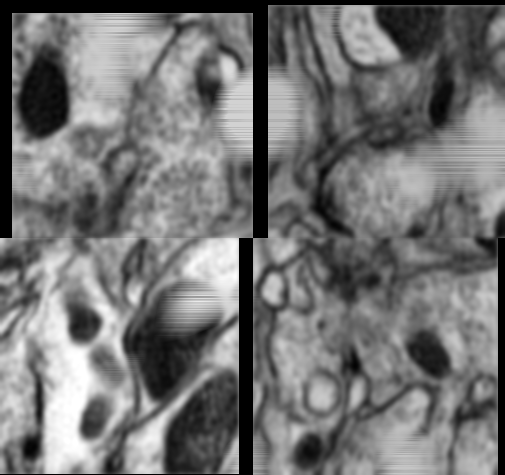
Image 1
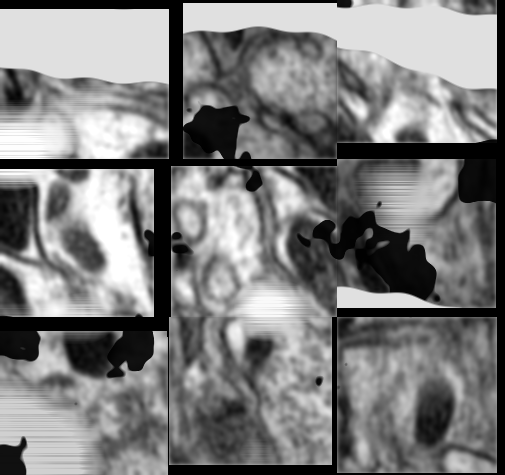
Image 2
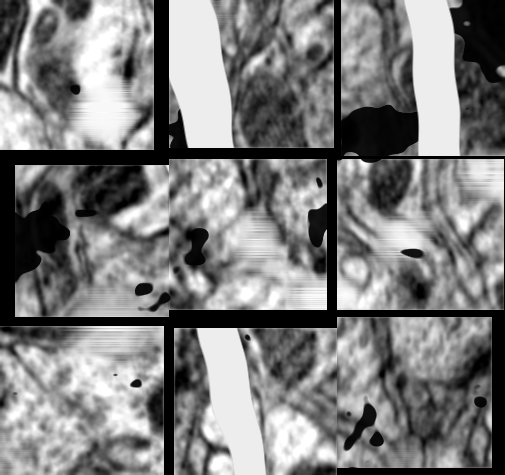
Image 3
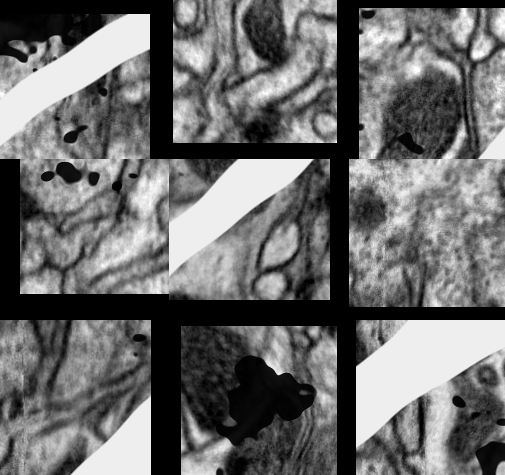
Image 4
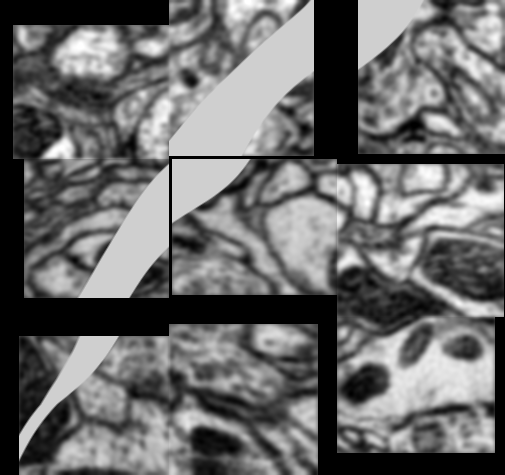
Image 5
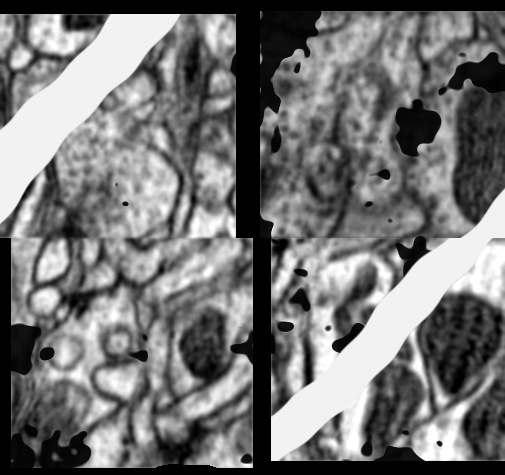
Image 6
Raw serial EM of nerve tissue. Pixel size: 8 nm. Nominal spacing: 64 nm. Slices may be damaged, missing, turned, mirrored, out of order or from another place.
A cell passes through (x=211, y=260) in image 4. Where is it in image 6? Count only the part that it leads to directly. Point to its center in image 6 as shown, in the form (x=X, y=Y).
(x=465, y=333)

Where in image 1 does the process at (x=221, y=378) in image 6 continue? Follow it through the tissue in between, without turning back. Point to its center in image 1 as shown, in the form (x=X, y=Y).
(x=378, y=441)

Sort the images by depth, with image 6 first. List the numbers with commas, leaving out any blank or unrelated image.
6, 4, 3, 2, 1, 5

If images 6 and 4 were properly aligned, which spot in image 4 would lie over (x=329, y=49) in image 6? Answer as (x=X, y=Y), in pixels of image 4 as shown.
(x=406, y=172)

